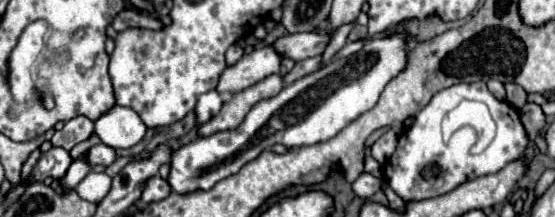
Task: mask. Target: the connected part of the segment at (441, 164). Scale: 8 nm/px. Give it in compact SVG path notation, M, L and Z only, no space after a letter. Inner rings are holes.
M482 81L460 83L460 85L442 89L440 93L436 93L432 97L432 101L416 115L412 127L400 135L394 155L384 165L384 179L394 189L394 193L400 195L404 201L430 199L430 197L444 195L444 193L456 189L464 181L470 181L470 179L476 179L476 177L482 177L488 173L498 173L510 161L514 161L522 155L526 143L528 143L528 135L522 127L520 115L518 115L514 105L510 105L506 101L498 101L490 93L486 83L482 83ZM462 99L486 101L490 115L498 115L494 143L490 143L480 155L458 155L458 143L454 143L454 141L444 143L442 141L442 131L440 131L442 119L444 119L446 111L454 109Z

